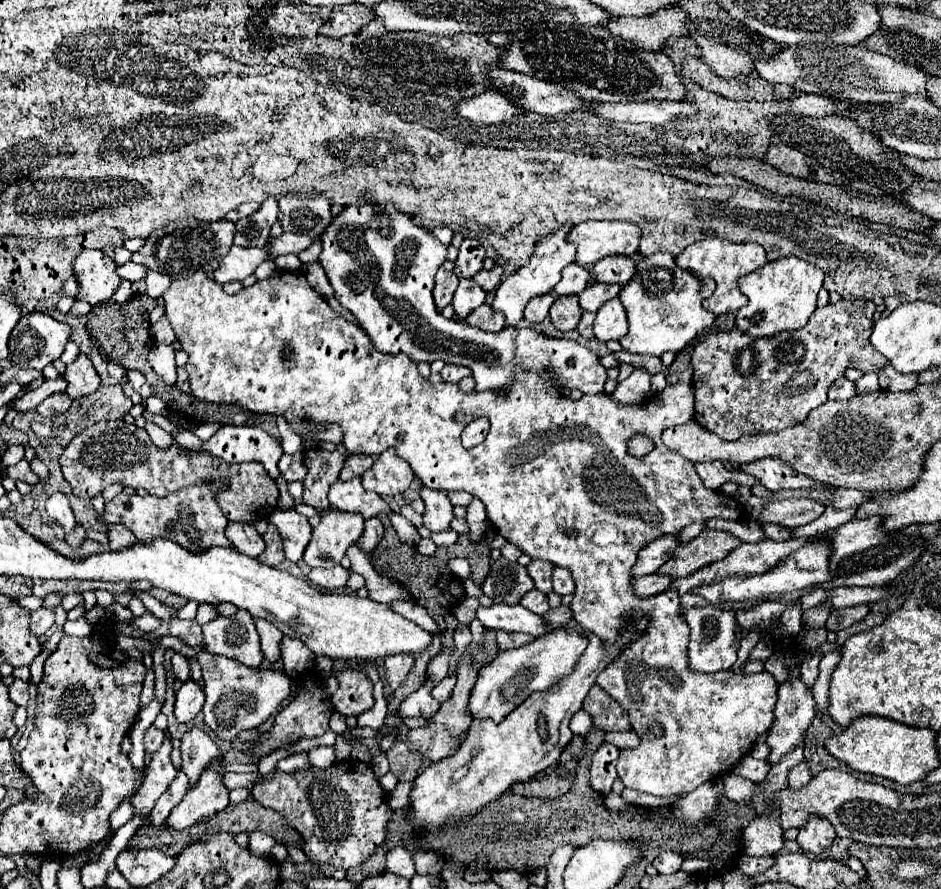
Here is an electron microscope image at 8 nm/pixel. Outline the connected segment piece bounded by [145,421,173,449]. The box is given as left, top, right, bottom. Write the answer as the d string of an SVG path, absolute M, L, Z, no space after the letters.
M147 421L145 429L147 429L147 433L151 435L151 441L153 441L153 443L155 443L159 449L167 449L167 447L173 443L173 437L171 437L171 433L167 433L165 429L161 429L157 423L153 423L153 421Z

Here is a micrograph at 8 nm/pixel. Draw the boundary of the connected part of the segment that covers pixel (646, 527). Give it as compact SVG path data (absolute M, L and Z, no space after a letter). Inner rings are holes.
M203 271L193 273L187 279L177 279L171 281L171 287L163 293L165 299L165 317L169 319L177 341L181 343L181 349L189 355L189 361L185 365L187 373L189 373L189 383L193 389L193 395L197 399L203 401L211 401L211 403L235 403L241 405L243 409L249 409L253 413L271 413L271 415L283 415L287 417L287 421L291 423L293 431L299 433L299 421L317 421L317 423L337 423L343 429L343 447L347 449L349 455L381 455L387 447L397 447L397 455L401 459L405 459L411 469L415 471L415 475L423 481L423 485L431 487L431 489L439 489L439 491L449 491L449 489L461 489L471 493L473 497L479 497L485 503L487 509L487 517L491 521L491 525L495 525L499 529L499 533L515 543L517 547L523 549L523 553L529 553L533 559L547 559L551 563L555 563L557 567L567 567L573 573L575 579L575 597L571 601L571 611L573 611L573 619L589 633L595 633L597 637L601 637L603 645L613 645L623 631L633 623L631 617L641 617L641 615L649 615L649 625L645 629L645 633L641 637L637 637L635 641L631 641L629 645L625 645L623 653L619 653L619 657L615 657L611 661L611 665L607 665L599 677L597 683L601 685L601 689L605 689L619 705L623 705L623 709L629 715L631 727L633 731L641 737L639 747L635 749L621 749L619 753L619 763L617 763L617 773L619 779L623 781L625 787L635 789L639 793L649 793L655 797L675 797L681 793L691 793L695 791L699 785L719 777L721 773L729 771L755 743L755 739L759 735L765 735L773 723L773 711L775 711L775 701L777 701L777 681L771 673L761 671L757 675L737 675L733 671L719 671L719 673L695 673L689 667L687 661L687 641L689 641L689 625L683 617L683 613L679 613L681 605L679 605L679 595L675 591L665 591L665 593L657 593L651 597L639 597L633 591L633 577L631 577L631 569L635 565L637 553L639 549L643 549L647 543L651 543L653 539L657 539L659 535L665 533L679 533L683 527L687 527L689 523L695 521L707 521L711 517L721 517L721 519L741 519L743 517L743 507L731 497L731 495L723 495L721 491L711 491L707 489L699 475L693 469L693 463L687 461L685 457L681 457L679 453L667 449L661 441L661 435L667 427L673 425L683 425L687 421L693 419L693 387L689 383L677 383L677 385L667 385L663 389L663 393L653 395L651 399L647 399L641 405L627 405L627 403L617 403L613 401L611 395L583 395L581 399L573 401L571 397L563 395L561 385L555 381L551 371L543 371L543 373L535 373L529 369L515 369L515 381L511 383L511 387L507 389L507 393L497 393L497 391L483 391L483 393L461 393L459 387L455 383L429 383L427 379L423 379L417 371L417 365L407 357L407 355L387 355L387 353L379 353L367 333L355 325L349 323L347 319L343 319L341 315L337 315L329 303L325 301L325 297L321 297L315 289L309 287L305 273L303 271L281 271L271 279L265 281L255 281L251 287L243 287L237 295L227 295L223 291L223 287L219 283L215 283L213 279L209 279ZM477 417L487 417L491 421L491 429L489 435L485 439L485 443L477 445L471 451L465 451L461 445L461 431ZM635 435L645 435L653 441L655 449L643 457L635 457L629 453L627 441L633 439Z

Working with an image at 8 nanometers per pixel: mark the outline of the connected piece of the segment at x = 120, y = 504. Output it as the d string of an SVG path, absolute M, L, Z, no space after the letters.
M193 485L179 489L177 493L171 493L169 497L153 497L153 495L123 495L119 493L113 501L105 503L105 511L99 515L99 519L105 525L111 523L123 523L133 531L133 535L139 541L149 541L153 537L165 537L189 551L205 551L207 547L221 545L231 547L231 543L225 537L225 525L227 519L221 513L219 505L215 503L211 485Z

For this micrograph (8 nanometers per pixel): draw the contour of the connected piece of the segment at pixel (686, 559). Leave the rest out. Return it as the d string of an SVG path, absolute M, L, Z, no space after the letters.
M703 529L695 539L689 543L679 545L673 551L673 557L659 567L657 573L671 575L671 577L687 577L693 571L705 567L707 563L721 561L727 557L733 549L737 549L741 539L727 531L717 529Z

